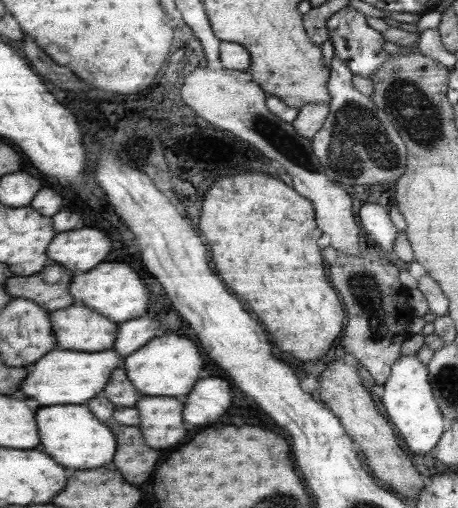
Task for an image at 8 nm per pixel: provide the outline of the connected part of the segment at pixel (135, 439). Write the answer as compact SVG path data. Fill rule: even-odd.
M110 421L108 425L114 434L119 434L119 454L115 454L113 466L127 478L127 482L143 484L161 460L161 450L145 444L140 428Z

